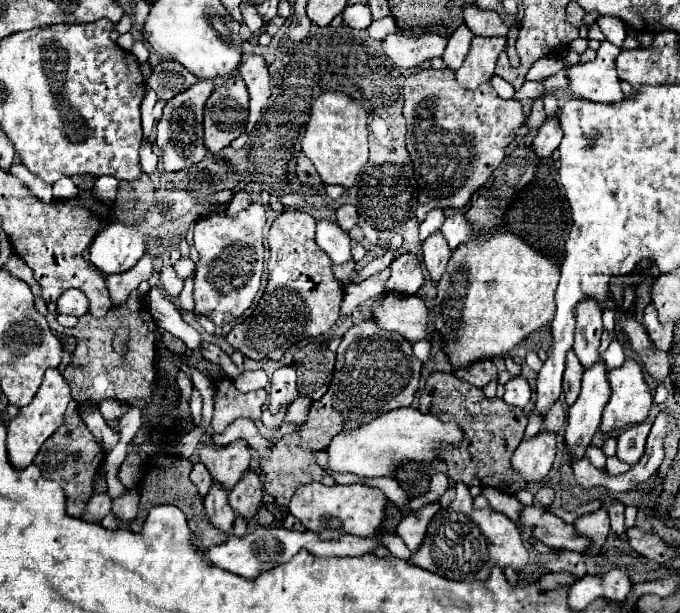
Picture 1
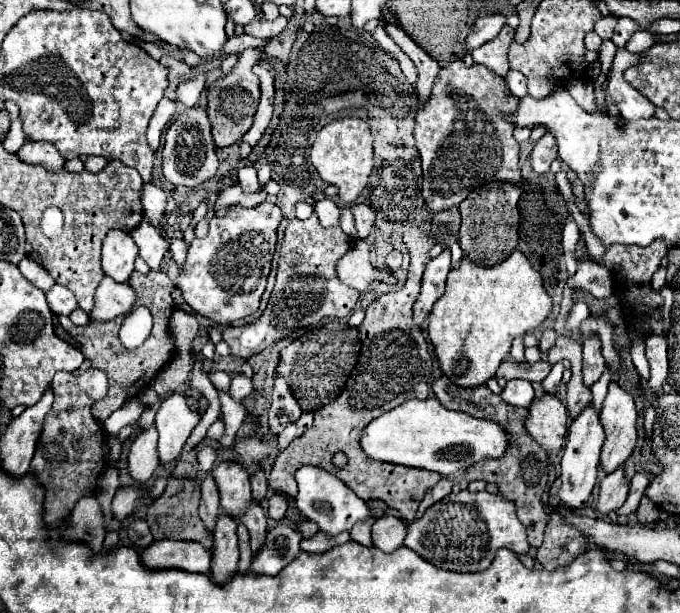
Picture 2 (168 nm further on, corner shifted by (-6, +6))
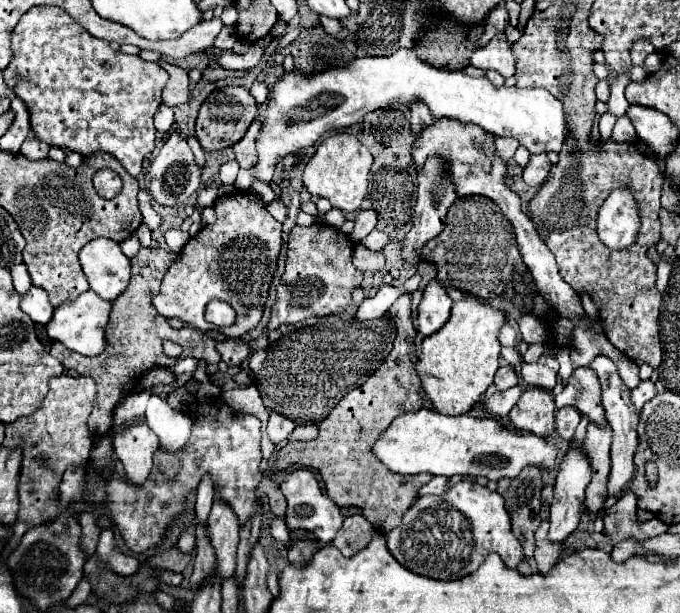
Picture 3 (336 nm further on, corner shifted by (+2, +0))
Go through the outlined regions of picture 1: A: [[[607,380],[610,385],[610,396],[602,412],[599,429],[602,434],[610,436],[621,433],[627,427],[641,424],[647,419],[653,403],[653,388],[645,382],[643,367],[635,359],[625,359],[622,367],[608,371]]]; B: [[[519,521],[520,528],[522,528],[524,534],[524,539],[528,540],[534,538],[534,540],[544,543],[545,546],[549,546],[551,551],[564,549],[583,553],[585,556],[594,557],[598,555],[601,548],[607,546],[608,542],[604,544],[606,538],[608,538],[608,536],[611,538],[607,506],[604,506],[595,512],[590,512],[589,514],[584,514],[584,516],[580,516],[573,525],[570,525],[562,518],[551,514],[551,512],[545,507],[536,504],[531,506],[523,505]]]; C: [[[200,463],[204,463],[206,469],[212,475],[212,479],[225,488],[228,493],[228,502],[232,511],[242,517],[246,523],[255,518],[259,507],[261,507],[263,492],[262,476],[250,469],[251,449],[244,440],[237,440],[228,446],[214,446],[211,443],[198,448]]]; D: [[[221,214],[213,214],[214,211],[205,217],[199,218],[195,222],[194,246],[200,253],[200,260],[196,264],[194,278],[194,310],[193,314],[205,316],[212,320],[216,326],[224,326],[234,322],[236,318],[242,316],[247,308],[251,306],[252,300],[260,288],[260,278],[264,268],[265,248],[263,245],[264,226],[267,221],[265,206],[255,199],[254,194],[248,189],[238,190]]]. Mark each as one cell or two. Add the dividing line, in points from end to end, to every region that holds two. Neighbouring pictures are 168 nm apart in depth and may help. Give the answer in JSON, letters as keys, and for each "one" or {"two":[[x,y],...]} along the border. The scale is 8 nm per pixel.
{"A":"one","B":{"two":[[573,525],[580,534],[585,535],[590,541],[590,546],[582,552]]},"C":{"two":[[249,468],[238,480],[229,491]]},"D":{"two":[[255,199],[236,215],[232,216],[222,211]]}}

